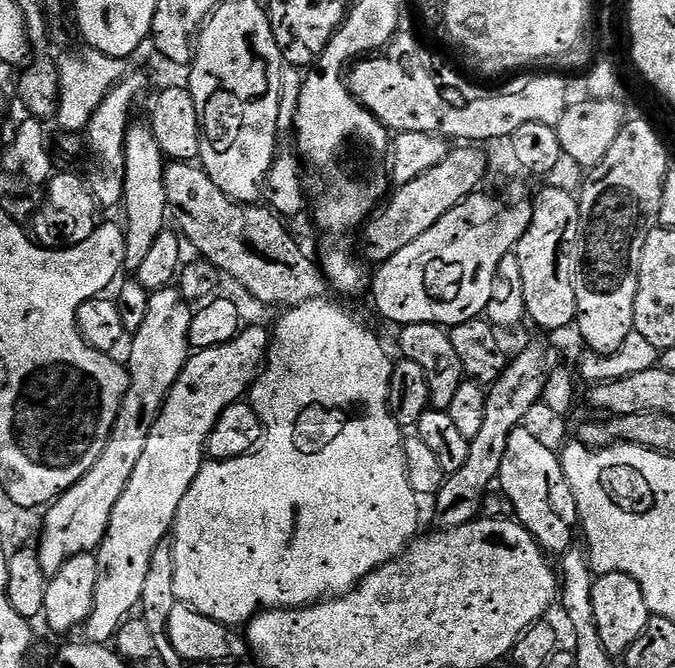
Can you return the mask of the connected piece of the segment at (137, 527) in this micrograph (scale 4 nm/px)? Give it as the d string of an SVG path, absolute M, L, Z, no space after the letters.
M245 327L230 342L215 344L213 348L202 348L189 355L178 382L174 382L163 410L160 411L160 416L150 430L146 451L143 452L142 459L134 469L134 474L130 474L130 482L126 482L126 490L122 490L122 498L118 498L118 506L114 506L108 535L104 537L94 553L100 567L100 577L94 594L94 610L82 629L83 635L88 635L85 637L91 643L107 645L124 627L129 617L139 609L142 589L146 587L146 573L150 571L150 558L154 558L154 550L158 550L158 546L165 543L173 531L178 506L182 498L186 498L186 490L190 490L194 478L206 462L210 434L218 418L222 418L224 411L249 395L257 376L265 367L269 347L269 329L267 332L264 328Z

